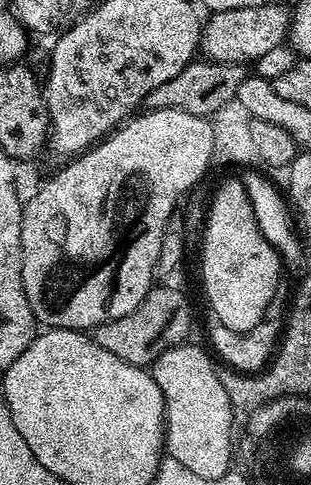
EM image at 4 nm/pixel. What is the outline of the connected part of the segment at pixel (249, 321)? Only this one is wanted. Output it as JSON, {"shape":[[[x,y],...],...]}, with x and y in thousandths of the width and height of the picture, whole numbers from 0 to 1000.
{"shape":[[[752,367],[752,371],[727,371],[688,396],[688,406],[675,412],[675,439],[662,445],[662,480],[650,487],[650,594],[662,600],[662,619],[675,625],[675,635],[688,641],[685,658],[698,666],[733,672],[733,680],[759,680],[762,685],[794,685],[810,680],[810,672],[823,672],[839,660],[859,658],[868,635],[868,625],[881,619],[881,608],[894,602],[894,575],[913,567],[913,551],[907,530],[871,507],[849,482],[836,478],[833,460],[823,458],[823,447],[810,437],[810,421],[797,408],[797,396],[781,384],[775,369]]]}

